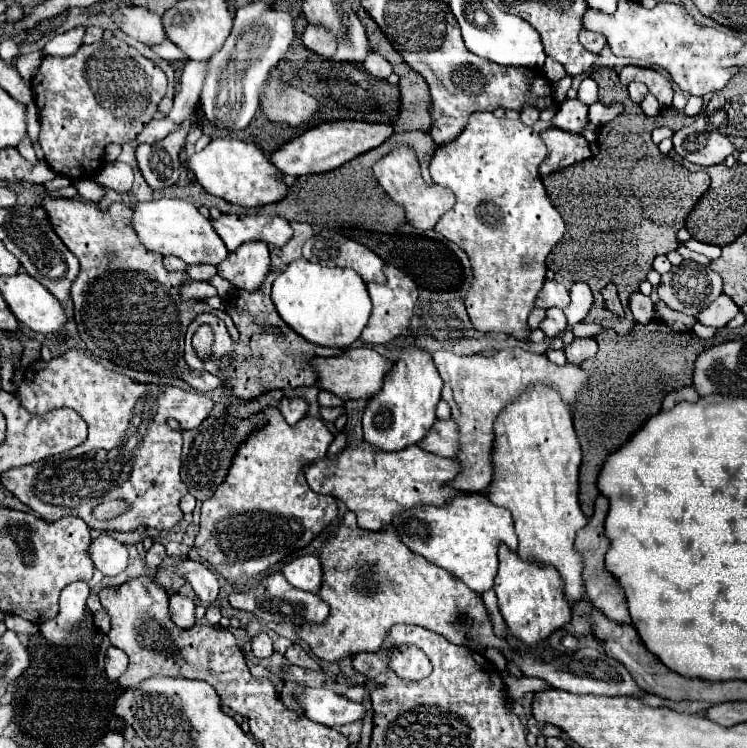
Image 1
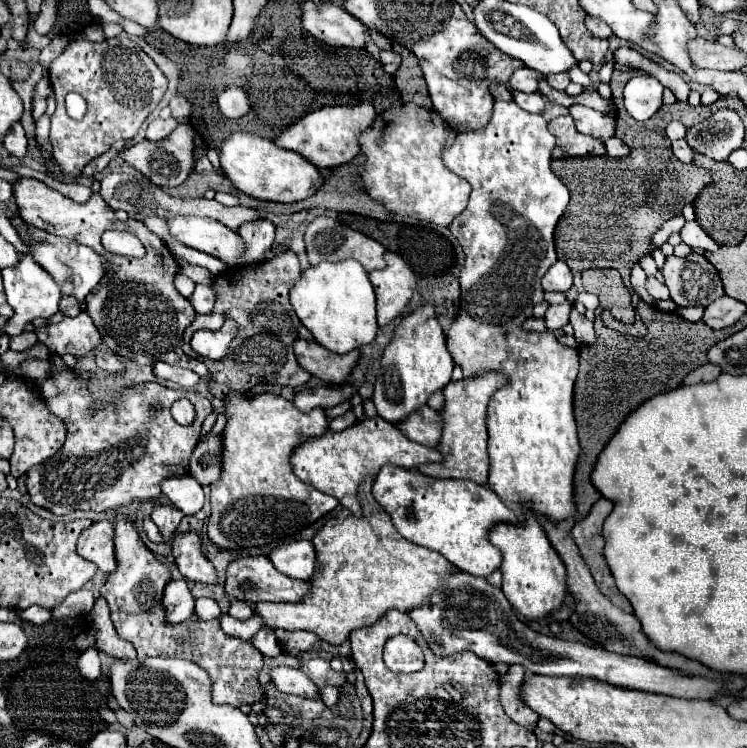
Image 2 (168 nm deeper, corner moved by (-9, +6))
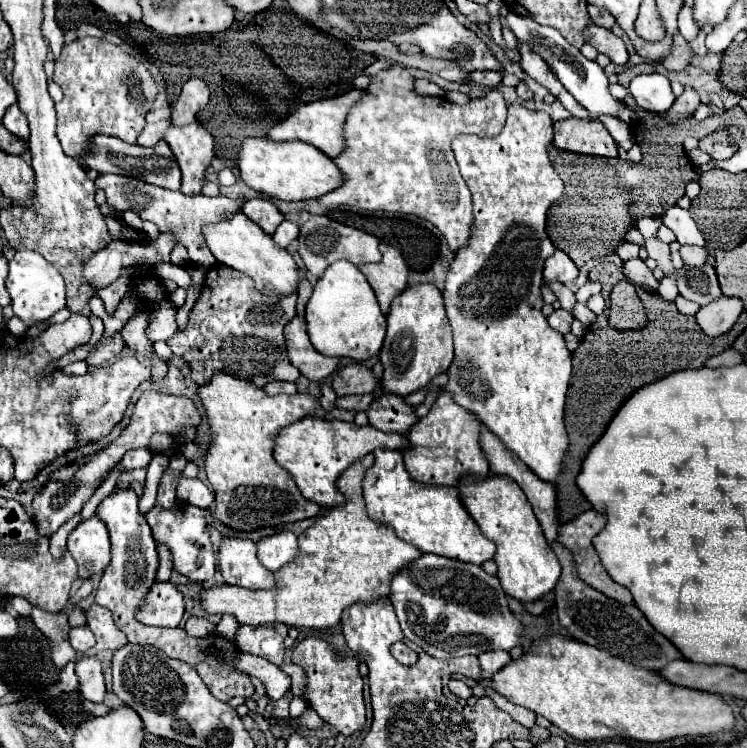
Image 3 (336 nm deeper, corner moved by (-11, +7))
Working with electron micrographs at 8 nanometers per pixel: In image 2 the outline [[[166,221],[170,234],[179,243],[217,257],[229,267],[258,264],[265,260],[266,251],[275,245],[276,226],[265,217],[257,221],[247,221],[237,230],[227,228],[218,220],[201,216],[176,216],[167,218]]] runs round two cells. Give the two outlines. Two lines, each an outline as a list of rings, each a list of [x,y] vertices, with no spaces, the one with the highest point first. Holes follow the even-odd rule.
[[[176,216],[166,221],[170,234],[179,243],[217,257],[226,266],[239,264],[245,244],[238,230],[229,229],[218,220],[201,216]]]
[[[264,217],[257,221],[247,221],[237,230],[245,244],[238,265],[254,265],[264,261],[266,251],[275,245],[275,224]]]

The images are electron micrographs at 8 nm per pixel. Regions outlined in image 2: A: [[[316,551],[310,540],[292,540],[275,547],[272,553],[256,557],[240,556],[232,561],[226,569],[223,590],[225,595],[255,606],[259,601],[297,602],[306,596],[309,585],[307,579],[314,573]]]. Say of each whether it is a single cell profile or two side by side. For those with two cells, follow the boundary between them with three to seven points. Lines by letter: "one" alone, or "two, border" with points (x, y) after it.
A: two, border (267, 557), (280, 572), (306, 581)

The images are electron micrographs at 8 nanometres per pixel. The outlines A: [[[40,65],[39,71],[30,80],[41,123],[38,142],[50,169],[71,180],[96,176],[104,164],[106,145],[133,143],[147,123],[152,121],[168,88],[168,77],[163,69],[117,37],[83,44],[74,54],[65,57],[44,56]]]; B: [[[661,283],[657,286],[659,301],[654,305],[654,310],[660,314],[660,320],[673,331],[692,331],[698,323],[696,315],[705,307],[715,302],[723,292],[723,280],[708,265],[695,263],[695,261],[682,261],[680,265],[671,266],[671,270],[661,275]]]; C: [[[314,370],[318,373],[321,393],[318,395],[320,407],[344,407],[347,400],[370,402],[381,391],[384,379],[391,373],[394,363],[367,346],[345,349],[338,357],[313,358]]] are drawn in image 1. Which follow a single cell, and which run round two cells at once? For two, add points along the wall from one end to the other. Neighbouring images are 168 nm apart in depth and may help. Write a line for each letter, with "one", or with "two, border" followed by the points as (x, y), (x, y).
A: one
B: two, border (659, 300), (673, 310), (695, 317)
C: two, border (322, 391), (324, 389), (330, 391), (344, 402)

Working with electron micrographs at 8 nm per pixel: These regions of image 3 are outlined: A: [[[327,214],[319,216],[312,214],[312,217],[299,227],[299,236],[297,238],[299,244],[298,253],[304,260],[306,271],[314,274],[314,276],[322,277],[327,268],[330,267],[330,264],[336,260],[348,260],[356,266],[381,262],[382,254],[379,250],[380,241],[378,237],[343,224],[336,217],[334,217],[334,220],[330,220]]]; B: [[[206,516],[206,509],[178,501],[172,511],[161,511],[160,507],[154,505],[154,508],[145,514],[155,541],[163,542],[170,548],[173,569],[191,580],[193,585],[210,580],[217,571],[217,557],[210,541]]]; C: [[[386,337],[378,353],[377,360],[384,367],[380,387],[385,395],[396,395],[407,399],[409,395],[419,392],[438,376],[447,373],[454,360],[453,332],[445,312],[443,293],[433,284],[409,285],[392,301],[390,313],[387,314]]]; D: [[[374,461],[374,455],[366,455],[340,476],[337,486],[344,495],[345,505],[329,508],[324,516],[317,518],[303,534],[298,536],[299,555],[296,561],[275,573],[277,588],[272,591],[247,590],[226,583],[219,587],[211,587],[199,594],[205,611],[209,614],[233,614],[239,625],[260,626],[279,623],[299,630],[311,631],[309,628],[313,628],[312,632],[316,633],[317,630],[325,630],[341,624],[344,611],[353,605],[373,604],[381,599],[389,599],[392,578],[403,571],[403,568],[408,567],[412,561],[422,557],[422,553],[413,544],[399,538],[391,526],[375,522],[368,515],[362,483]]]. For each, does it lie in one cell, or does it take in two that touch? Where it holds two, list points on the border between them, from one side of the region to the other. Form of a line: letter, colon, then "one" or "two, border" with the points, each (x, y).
A: one
B: one
C: one
D: one

